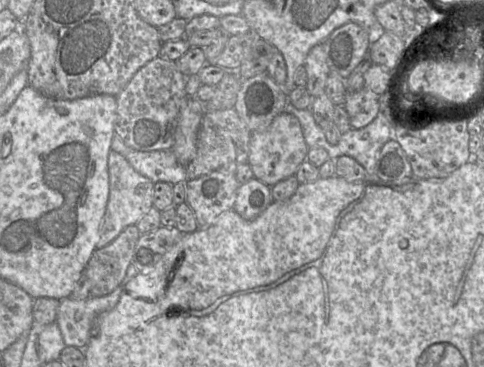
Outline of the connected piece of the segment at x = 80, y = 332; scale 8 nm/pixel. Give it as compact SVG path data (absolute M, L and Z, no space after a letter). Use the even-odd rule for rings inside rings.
M124 285L101 297L85 300L64 298L60 300L56 323L66 346L84 349L91 336L92 322L100 312L112 309L118 302Z

